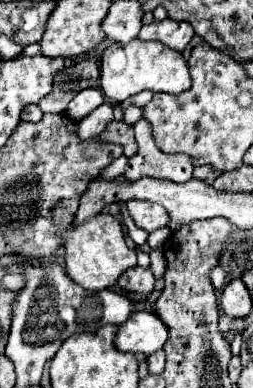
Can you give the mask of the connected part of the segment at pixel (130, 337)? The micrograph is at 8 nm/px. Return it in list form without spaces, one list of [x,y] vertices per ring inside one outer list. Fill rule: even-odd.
[[[132,311],[128,321],[118,325],[114,347],[128,353],[144,353],[146,357],[164,347],[168,337],[166,325],[150,311]]]

